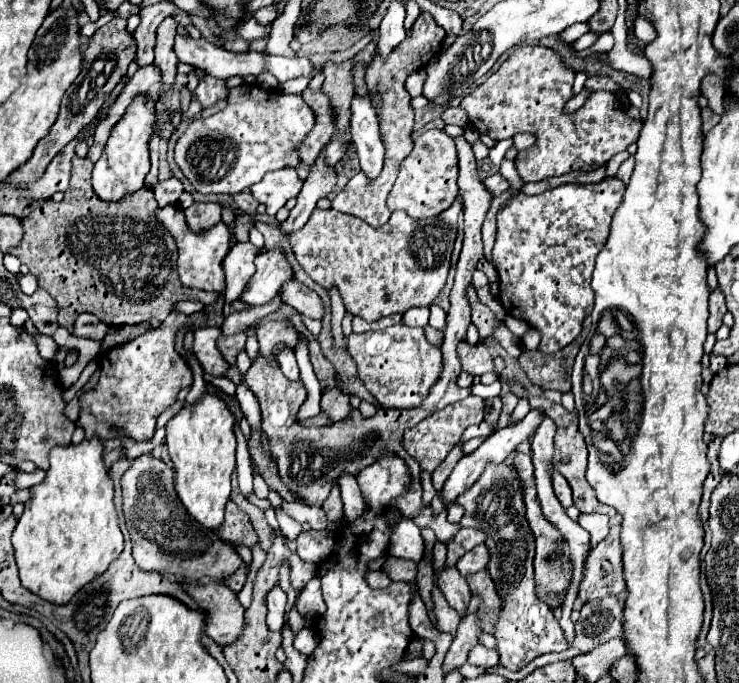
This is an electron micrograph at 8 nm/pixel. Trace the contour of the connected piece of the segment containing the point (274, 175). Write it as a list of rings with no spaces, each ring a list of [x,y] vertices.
[[[283,168],[267,172],[261,182],[251,186],[251,194],[259,204],[267,206],[269,216],[275,216],[289,198],[295,198],[301,192],[301,186],[303,182],[297,178],[297,172],[293,168]]]

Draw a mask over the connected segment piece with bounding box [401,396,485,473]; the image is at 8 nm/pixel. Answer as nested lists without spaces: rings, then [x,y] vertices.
[[[469,396],[465,400],[459,400],[443,408],[441,412],[431,414],[429,418],[421,420],[417,426],[409,428],[403,434],[401,444],[407,450],[407,454],[419,462],[421,471],[432,473],[445,460],[453,446],[461,442],[465,428],[471,424],[479,424],[483,418],[485,418],[485,400],[479,396]]]

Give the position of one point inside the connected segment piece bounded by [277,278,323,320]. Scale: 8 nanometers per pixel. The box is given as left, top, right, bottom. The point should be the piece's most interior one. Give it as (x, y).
(306, 302)

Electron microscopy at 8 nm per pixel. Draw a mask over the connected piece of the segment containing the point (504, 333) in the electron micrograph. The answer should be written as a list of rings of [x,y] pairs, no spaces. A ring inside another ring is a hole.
[[[501,321],[499,326],[495,328],[494,338],[510,356],[518,358],[521,355],[523,351],[522,341],[510,332],[504,321]]]

